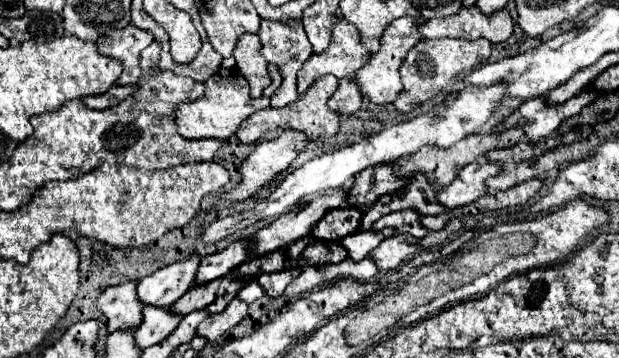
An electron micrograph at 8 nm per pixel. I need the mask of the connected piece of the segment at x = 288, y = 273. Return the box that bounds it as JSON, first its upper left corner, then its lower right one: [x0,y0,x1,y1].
[257,268,301,298]

